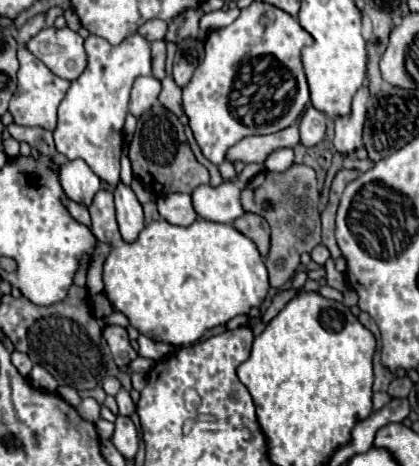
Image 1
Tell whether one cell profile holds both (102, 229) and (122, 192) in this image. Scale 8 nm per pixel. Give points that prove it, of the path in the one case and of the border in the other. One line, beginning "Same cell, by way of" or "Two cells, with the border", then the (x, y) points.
Two cells, with the border (111, 189), (112, 194), (114, 195), (114, 204), (116, 209), (116, 218), (119, 224), (119, 231), (121, 232), (121, 237), (124, 239), (124, 242)

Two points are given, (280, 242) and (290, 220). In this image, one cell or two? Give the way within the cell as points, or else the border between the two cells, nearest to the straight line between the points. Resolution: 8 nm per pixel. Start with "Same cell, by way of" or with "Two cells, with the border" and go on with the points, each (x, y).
Same cell, by way of (287, 231)

